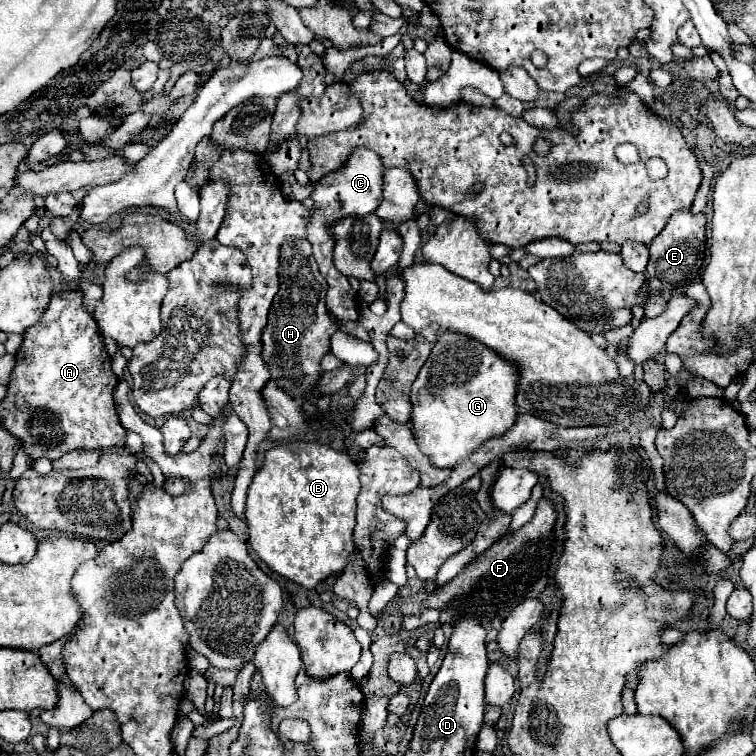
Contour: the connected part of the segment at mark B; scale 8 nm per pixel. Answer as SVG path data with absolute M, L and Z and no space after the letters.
M319 442L275 446L265 454L247 490L249 544L273 572L303 588L315 588L331 574L341 572L355 550L353 528L359 492L359 468L349 454Z

